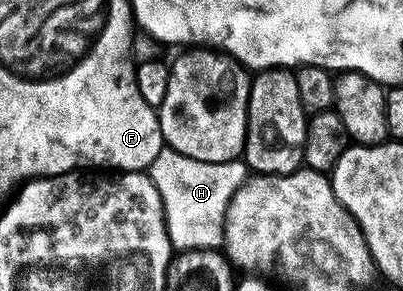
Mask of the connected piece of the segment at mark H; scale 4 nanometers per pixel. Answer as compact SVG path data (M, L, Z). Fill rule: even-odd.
M166 147L159 155L155 155L147 172L155 187L159 187L159 195L163 199L167 235L174 250L220 250L225 240L227 207L247 176L244 160L203 163Z

